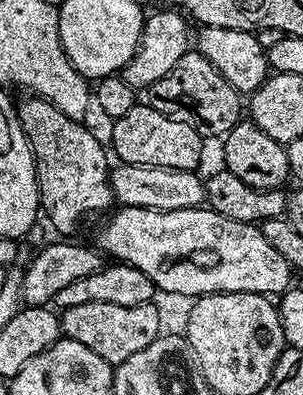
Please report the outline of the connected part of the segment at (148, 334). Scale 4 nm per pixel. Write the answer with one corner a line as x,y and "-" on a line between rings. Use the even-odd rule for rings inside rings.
87,301
87,305
71,305
60,312
61,333
64,338
87,345
91,353
99,353
103,361
114,365
147,349
151,341
162,334
161,315
156,302
143,305
111,305
111,301

